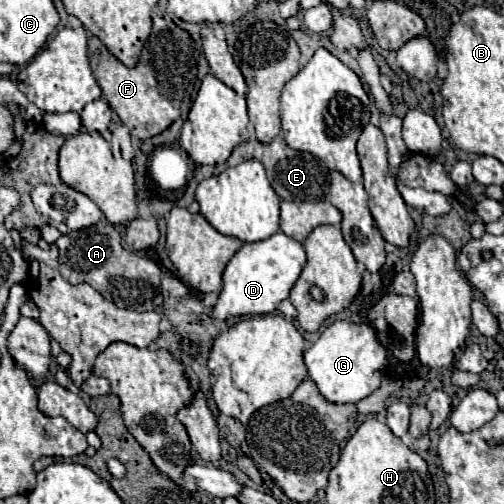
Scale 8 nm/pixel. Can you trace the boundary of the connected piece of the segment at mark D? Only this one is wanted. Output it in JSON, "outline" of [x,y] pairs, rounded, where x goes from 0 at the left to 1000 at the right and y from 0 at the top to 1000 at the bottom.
{"outline":[[[548,460],[544,468],[516,480],[480,484],[480,492],[460,508],[460,516],[444,536],[444,571],[437,579],[433,603],[425,607],[425,631],[448,635],[452,627],[544,619],[552,603],[571,591],[603,524],[607,500],[599,484],[567,468],[563,460]]]}

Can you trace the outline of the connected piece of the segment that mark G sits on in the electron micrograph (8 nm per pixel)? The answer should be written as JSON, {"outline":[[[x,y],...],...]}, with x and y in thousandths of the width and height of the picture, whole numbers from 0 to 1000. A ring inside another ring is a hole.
{"outline":[[[671,635],[655,643],[635,671],[603,698],[603,722],[631,778],[659,802],[714,798],[734,786],[758,758],[758,734],[766,730],[770,694],[746,675],[734,643],[694,643]]]}

